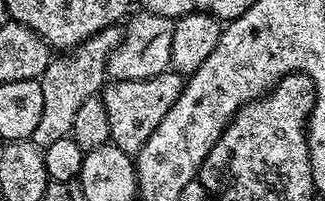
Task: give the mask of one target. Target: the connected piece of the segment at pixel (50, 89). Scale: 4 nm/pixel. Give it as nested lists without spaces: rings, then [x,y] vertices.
[[[119,24],[106,27],[77,47],[56,55],[47,64],[46,70],[38,80],[44,107],[41,110],[40,121],[37,122],[37,127],[31,135],[31,140],[37,147],[48,148],[58,139],[70,135],[78,107],[104,87],[107,80],[108,55],[120,44],[123,29],[124,27]]]

